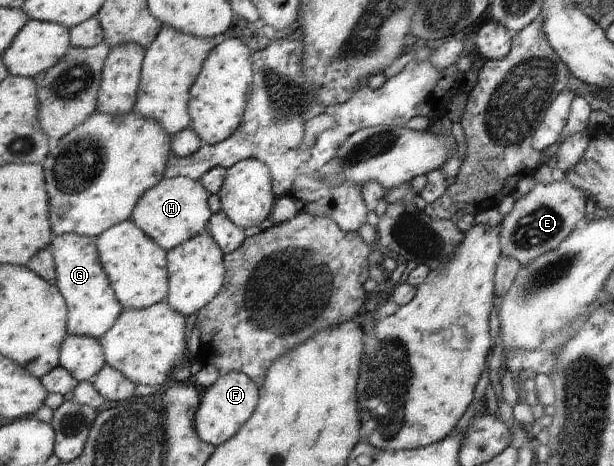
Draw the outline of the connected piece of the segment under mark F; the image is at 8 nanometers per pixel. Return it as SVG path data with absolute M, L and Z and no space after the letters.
M231 371L227 375L219 375L212 385L205 388L205 394L197 411L196 428L199 437L216 447L227 443L253 417L260 397L260 386L245 373Z

